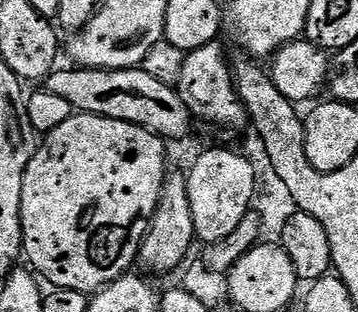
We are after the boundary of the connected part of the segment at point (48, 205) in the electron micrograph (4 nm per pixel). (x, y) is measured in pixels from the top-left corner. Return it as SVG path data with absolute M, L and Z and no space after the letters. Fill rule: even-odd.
M79 112L72 118L68 118L68 122L63 122L60 126L56 126L56 130L47 132L41 137L36 154L32 158L32 162L28 162L28 170L24 174L24 194L21 206L22 250L25 259L27 261L30 259L31 265L29 264L29 267L47 285L49 285L48 283L54 284L50 286L55 289L67 288L77 292L97 294L133 269L130 267L138 260L138 252L142 249L146 232L150 228L150 221L154 218L154 211L158 208L162 197L162 187L168 175L166 147L168 147L166 140L157 136L156 133L149 132L148 129L141 128L140 125L84 112Z

